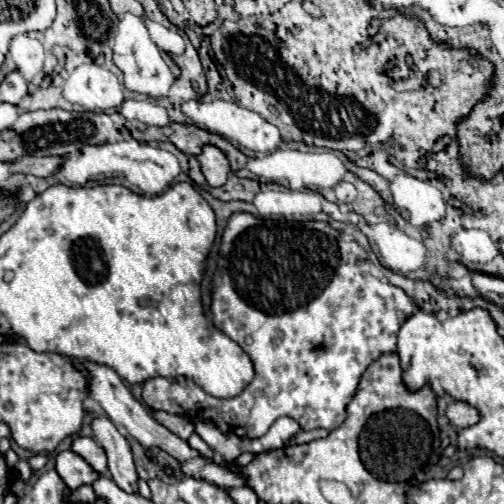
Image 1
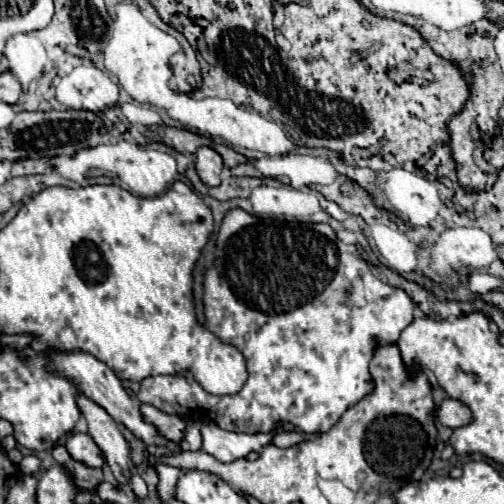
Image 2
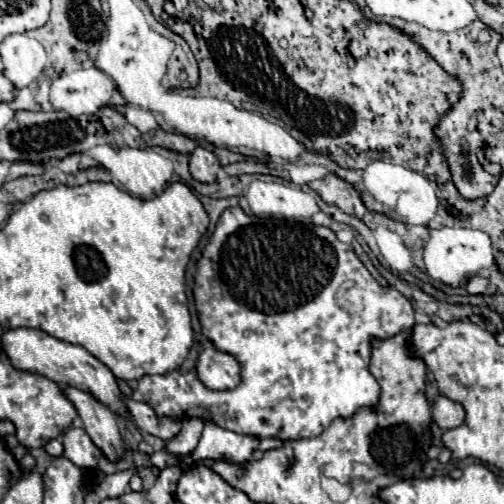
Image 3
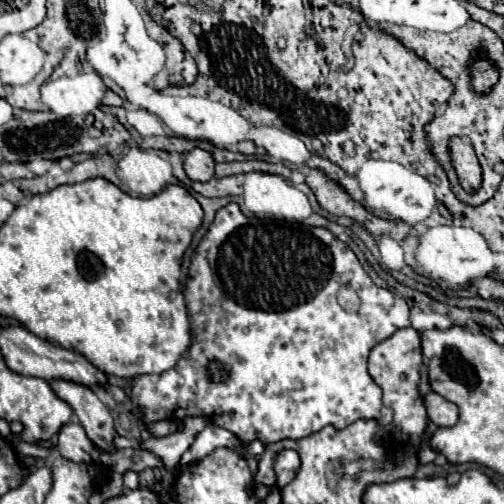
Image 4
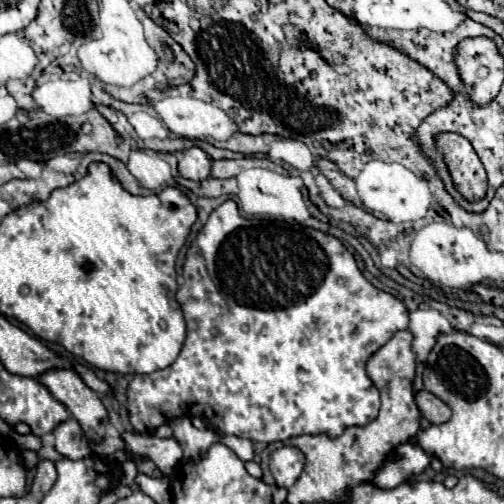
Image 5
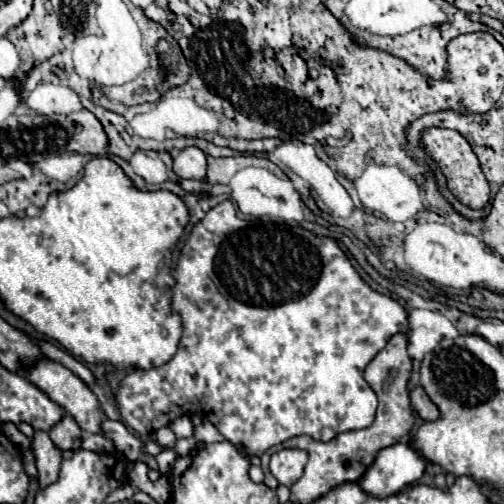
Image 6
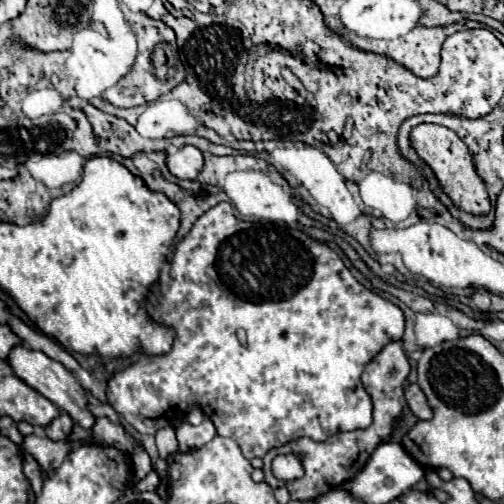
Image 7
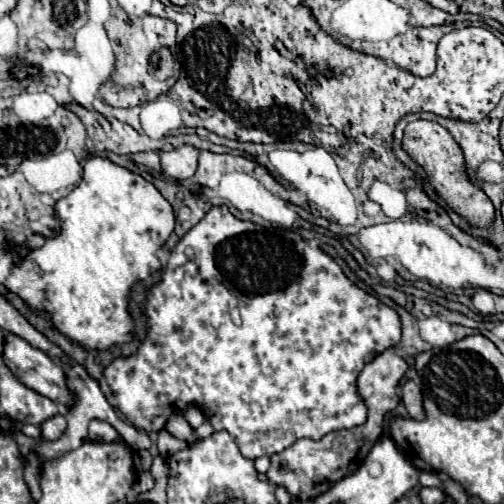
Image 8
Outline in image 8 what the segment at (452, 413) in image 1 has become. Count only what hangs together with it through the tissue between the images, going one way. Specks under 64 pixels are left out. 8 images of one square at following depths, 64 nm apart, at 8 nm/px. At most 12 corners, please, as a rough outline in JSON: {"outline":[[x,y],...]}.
{"outline":[[406,380],[402,402],[414,420],[424,418],[420,388]]}

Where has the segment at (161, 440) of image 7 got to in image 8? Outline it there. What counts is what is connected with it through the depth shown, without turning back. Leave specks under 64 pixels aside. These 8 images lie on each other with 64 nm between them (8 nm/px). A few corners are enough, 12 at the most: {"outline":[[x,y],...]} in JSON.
{"outline":[[166,430],[158,436],[160,456],[166,458],[180,448],[184,440],[170,436]]}

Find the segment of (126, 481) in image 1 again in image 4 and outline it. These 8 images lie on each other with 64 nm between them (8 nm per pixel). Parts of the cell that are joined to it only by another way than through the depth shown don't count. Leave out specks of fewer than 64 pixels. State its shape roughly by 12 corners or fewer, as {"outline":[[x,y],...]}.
{"outline":[[50,380],[88,438],[114,452],[110,410],[84,384]]}

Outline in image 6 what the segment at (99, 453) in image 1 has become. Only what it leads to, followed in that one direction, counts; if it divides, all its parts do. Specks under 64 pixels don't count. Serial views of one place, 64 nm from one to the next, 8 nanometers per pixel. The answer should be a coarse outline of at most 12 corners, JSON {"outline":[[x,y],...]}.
{"outline":[[70,414],[50,428],[60,450],[80,448],[80,428]]}

